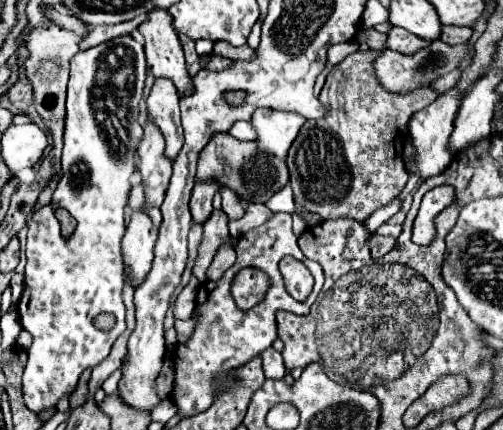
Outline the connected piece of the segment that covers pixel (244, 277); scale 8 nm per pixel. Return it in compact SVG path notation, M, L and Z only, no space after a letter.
M247 267L237 273L231 293L239 308L248 310L263 300L269 286L269 277L263 271L255 267Z

